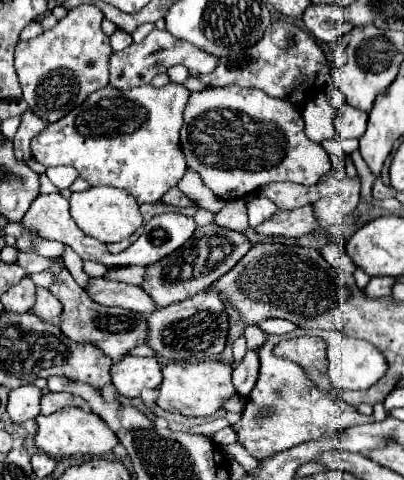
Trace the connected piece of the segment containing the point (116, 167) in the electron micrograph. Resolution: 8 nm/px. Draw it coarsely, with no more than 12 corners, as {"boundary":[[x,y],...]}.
{"boundary":[[179,84],[101,88],[31,140],[45,168],[159,202],[187,170]]}

